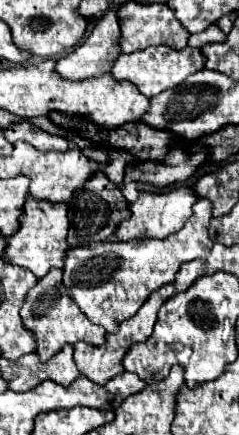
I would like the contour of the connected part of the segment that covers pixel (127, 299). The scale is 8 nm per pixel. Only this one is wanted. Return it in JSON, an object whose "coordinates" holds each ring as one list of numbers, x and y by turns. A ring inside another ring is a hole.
{"coordinates":[[198,200,194,214,182,226,164,240,128,240,128,242,90,242,68,250,62,284,68,296,80,306,90,322,102,326,106,332,116,334,118,326,132,318,148,296,164,284,170,284,184,262,206,258,212,250,208,236,208,224,212,218,212,204]]}

